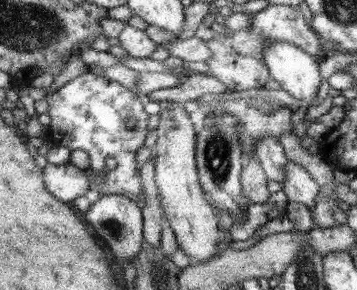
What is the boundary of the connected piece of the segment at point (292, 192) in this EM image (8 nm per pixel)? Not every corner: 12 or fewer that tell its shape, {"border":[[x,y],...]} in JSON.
{"border":[[287,159],[282,190],[289,201],[315,207],[320,186]]}

